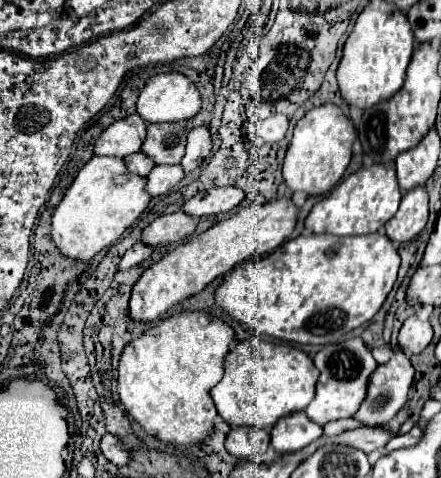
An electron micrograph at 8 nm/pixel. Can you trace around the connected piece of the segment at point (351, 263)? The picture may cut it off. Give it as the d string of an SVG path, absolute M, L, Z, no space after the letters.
M307 233L289 239L269 257L251 259L237 265L215 291L215 301L233 319L245 323L257 333L299 345L329 345L341 341L349 331L367 323L381 309L397 279L399 263L401 259L397 247L385 233L353 235L345 239L337 239L337 235Z

